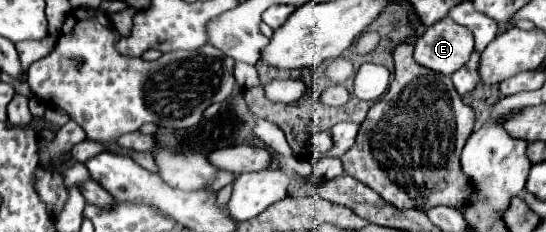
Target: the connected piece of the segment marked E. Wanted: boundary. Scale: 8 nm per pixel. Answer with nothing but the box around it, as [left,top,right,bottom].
[414,16,474,76]

